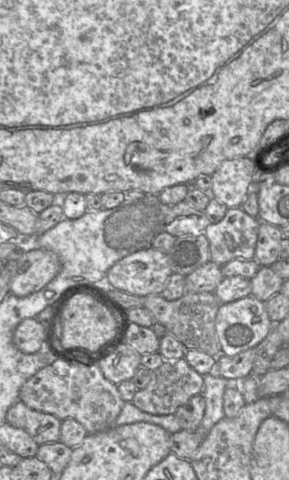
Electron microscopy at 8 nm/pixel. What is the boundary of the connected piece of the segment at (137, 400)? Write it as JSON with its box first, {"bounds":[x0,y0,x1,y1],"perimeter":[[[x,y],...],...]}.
{"bounds":[132,359,204,415],"perimeter":[[[184,359],[165,360],[163,364],[153,370],[149,384],[138,390],[132,403],[141,411],[154,415],[174,414],[178,407],[185,404],[191,397],[202,394],[204,377],[194,370]]]}

